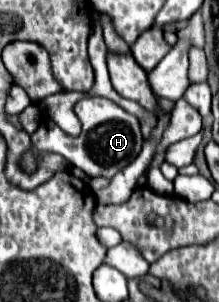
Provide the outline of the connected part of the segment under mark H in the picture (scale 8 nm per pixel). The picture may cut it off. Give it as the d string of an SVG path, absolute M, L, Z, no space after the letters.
M82 98L74 104L74 112L82 122L82 134L72 138L64 134L56 122L52 122L48 116L40 118L38 130L32 134L32 146L34 150L22 158L22 166L26 170L34 170L36 158L40 152L54 152L68 160L68 164L80 168L90 178L102 176L112 178L118 170L128 166L142 150L142 134L140 134L140 122L136 116L128 114L124 108L120 108L116 102L108 98Z

